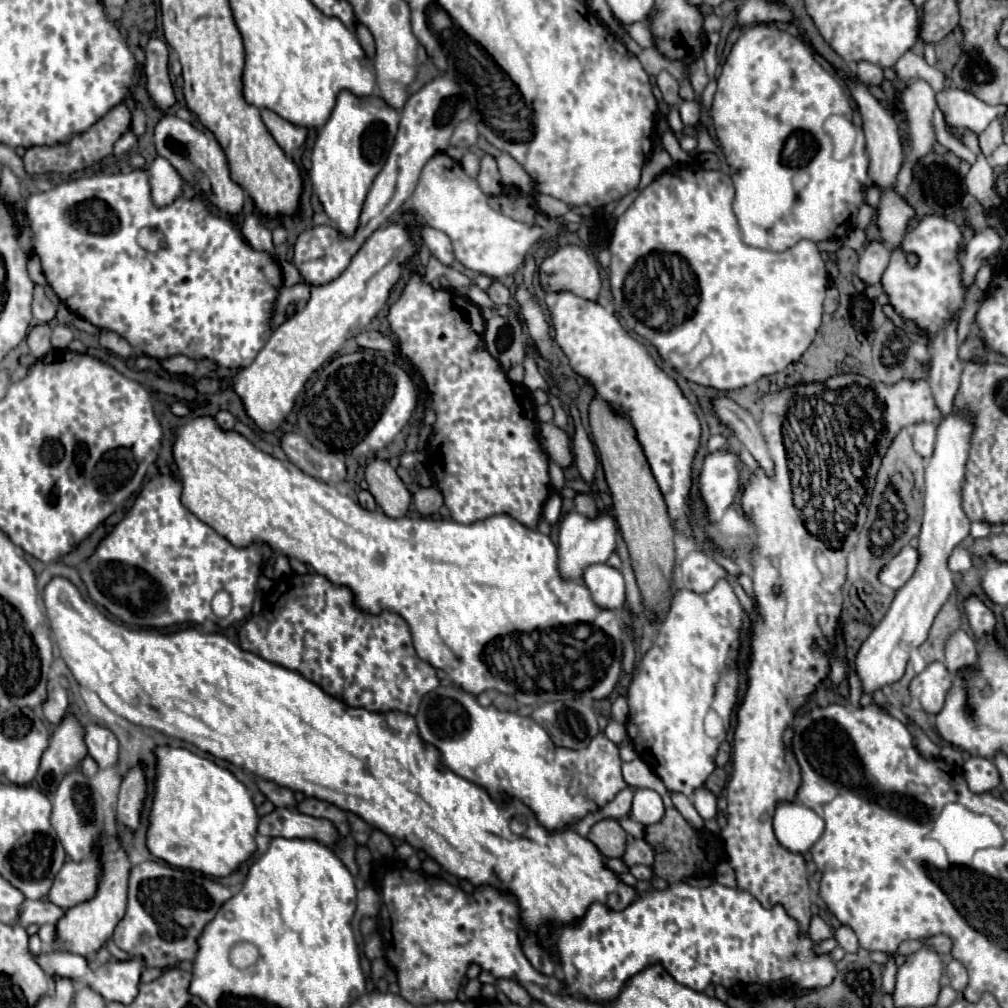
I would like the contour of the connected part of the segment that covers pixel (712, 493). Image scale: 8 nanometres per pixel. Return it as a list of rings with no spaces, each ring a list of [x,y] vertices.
[[[718,450],[716,454],[708,454],[704,458],[700,476],[698,476],[698,496],[706,506],[706,522],[714,524],[722,518],[722,514],[726,512],[726,508],[734,502],[734,498],[740,494],[742,490],[742,482],[740,482],[740,470],[736,468],[738,458],[734,454],[730,454],[728,450]]]

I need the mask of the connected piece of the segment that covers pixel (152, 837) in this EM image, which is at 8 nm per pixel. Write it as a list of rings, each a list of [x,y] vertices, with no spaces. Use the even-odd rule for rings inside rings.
[[[158,746],[156,756],[156,780],[154,780],[154,802],[150,810],[150,826],[146,832],[148,850],[176,868],[190,868],[204,872],[208,876],[228,876],[232,874],[250,854],[256,850],[256,828],[258,814],[246,786],[226,768],[202,758],[186,748]]]

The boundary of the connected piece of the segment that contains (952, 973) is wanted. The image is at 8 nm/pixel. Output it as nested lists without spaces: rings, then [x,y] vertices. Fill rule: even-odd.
[[[952,960],[952,962],[948,964],[946,974],[948,974],[950,986],[952,986],[954,990],[962,992],[962,990],[966,988],[966,984],[968,984],[968,974],[966,974],[966,968],[964,968],[958,960]]]

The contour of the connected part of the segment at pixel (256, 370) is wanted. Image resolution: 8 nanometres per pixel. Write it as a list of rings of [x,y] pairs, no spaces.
[[[404,214],[392,224],[378,228],[352,258],[350,266],[332,282],[324,286],[312,286],[310,302],[278,326],[256,360],[242,372],[232,376],[232,386],[242,398],[248,416],[262,430],[276,430],[294,406],[296,396],[326,360],[340,350],[340,346],[358,336],[368,322],[386,306],[392,286],[398,282],[402,264],[414,254],[416,246],[408,234],[408,224],[414,222],[412,214]]]

